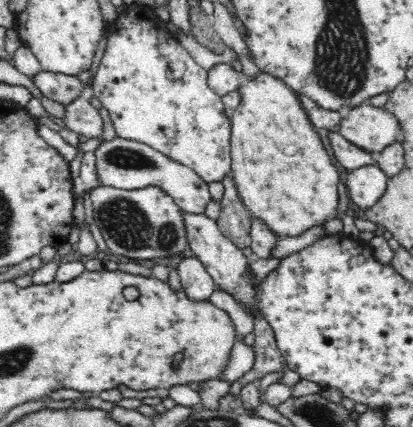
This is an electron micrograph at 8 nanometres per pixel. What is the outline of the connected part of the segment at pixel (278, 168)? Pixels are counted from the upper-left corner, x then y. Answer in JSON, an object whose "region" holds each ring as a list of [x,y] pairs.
{"region":[[[261,73],[255,80],[249,82],[242,82],[241,89],[241,104],[236,108],[234,114],[230,118],[230,170],[233,173],[232,180],[236,188],[239,198],[243,201],[245,208],[251,214],[251,218],[260,222],[262,226],[268,228],[274,236],[278,239],[284,238],[299,238],[303,236],[306,230],[313,230],[313,228],[325,228],[329,222],[339,220],[339,192],[337,191],[337,184],[339,184],[339,174],[329,158],[329,154],[317,133],[313,130],[313,126],[309,123],[305,111],[301,108],[299,101],[296,100],[293,90],[289,88],[284,82],[273,78],[271,75]]]}

